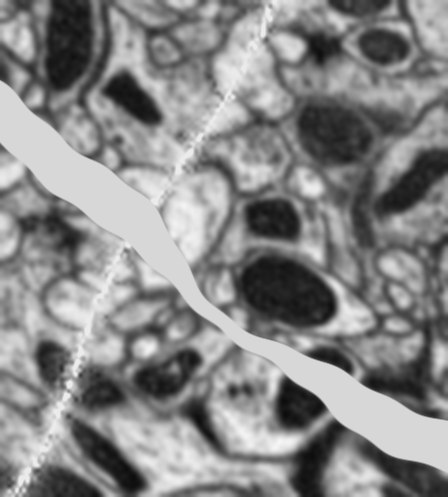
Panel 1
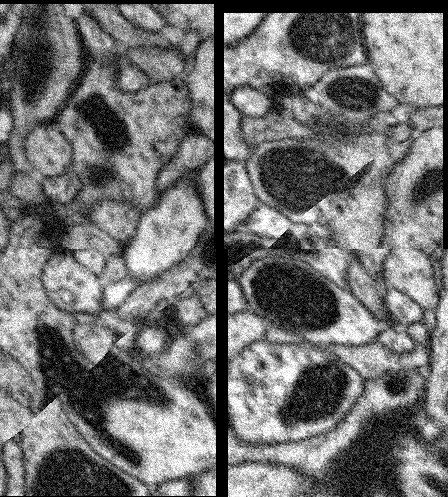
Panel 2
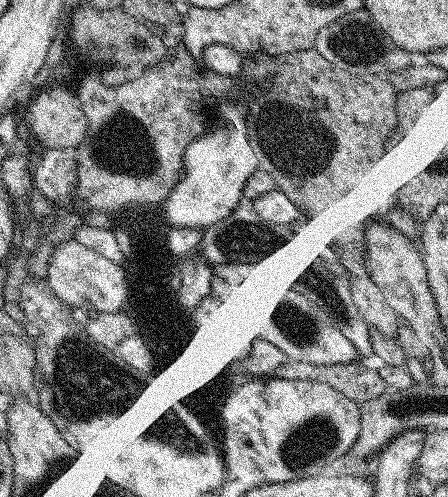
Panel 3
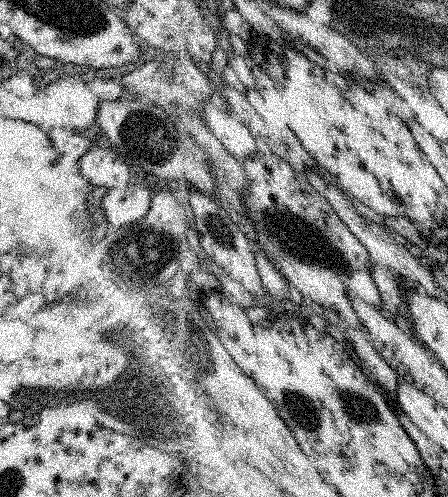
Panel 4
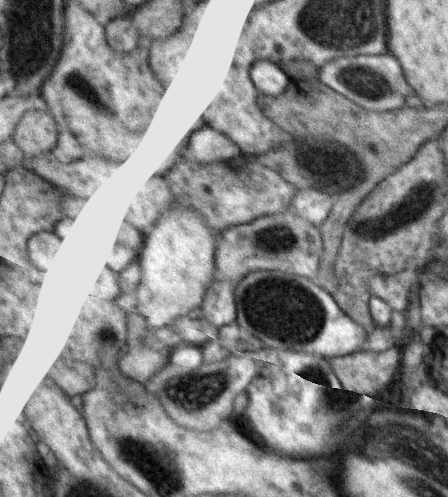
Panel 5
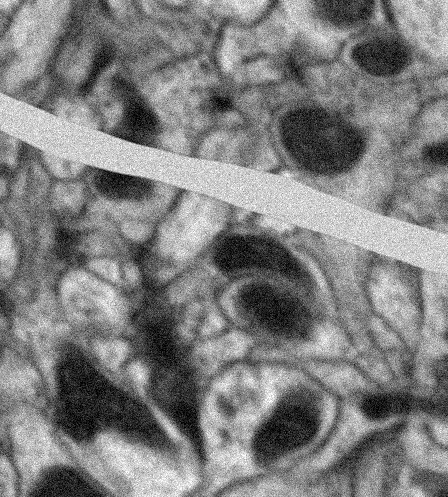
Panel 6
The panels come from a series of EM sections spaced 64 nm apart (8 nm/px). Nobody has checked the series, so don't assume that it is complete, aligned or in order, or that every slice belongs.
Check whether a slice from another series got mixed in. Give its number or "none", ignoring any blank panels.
4

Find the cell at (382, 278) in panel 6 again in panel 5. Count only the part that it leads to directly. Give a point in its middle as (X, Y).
(385, 286)

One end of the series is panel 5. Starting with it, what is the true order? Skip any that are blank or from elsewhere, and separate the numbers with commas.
5, 1, 2, 6, 3

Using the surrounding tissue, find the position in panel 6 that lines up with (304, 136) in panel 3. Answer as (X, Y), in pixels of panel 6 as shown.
(327, 137)

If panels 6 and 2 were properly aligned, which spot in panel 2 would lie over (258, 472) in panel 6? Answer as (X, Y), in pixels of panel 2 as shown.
(280, 445)

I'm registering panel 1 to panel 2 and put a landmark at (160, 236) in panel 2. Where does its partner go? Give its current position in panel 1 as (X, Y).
(199, 198)

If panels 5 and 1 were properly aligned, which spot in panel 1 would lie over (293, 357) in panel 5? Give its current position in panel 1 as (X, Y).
(302, 337)

